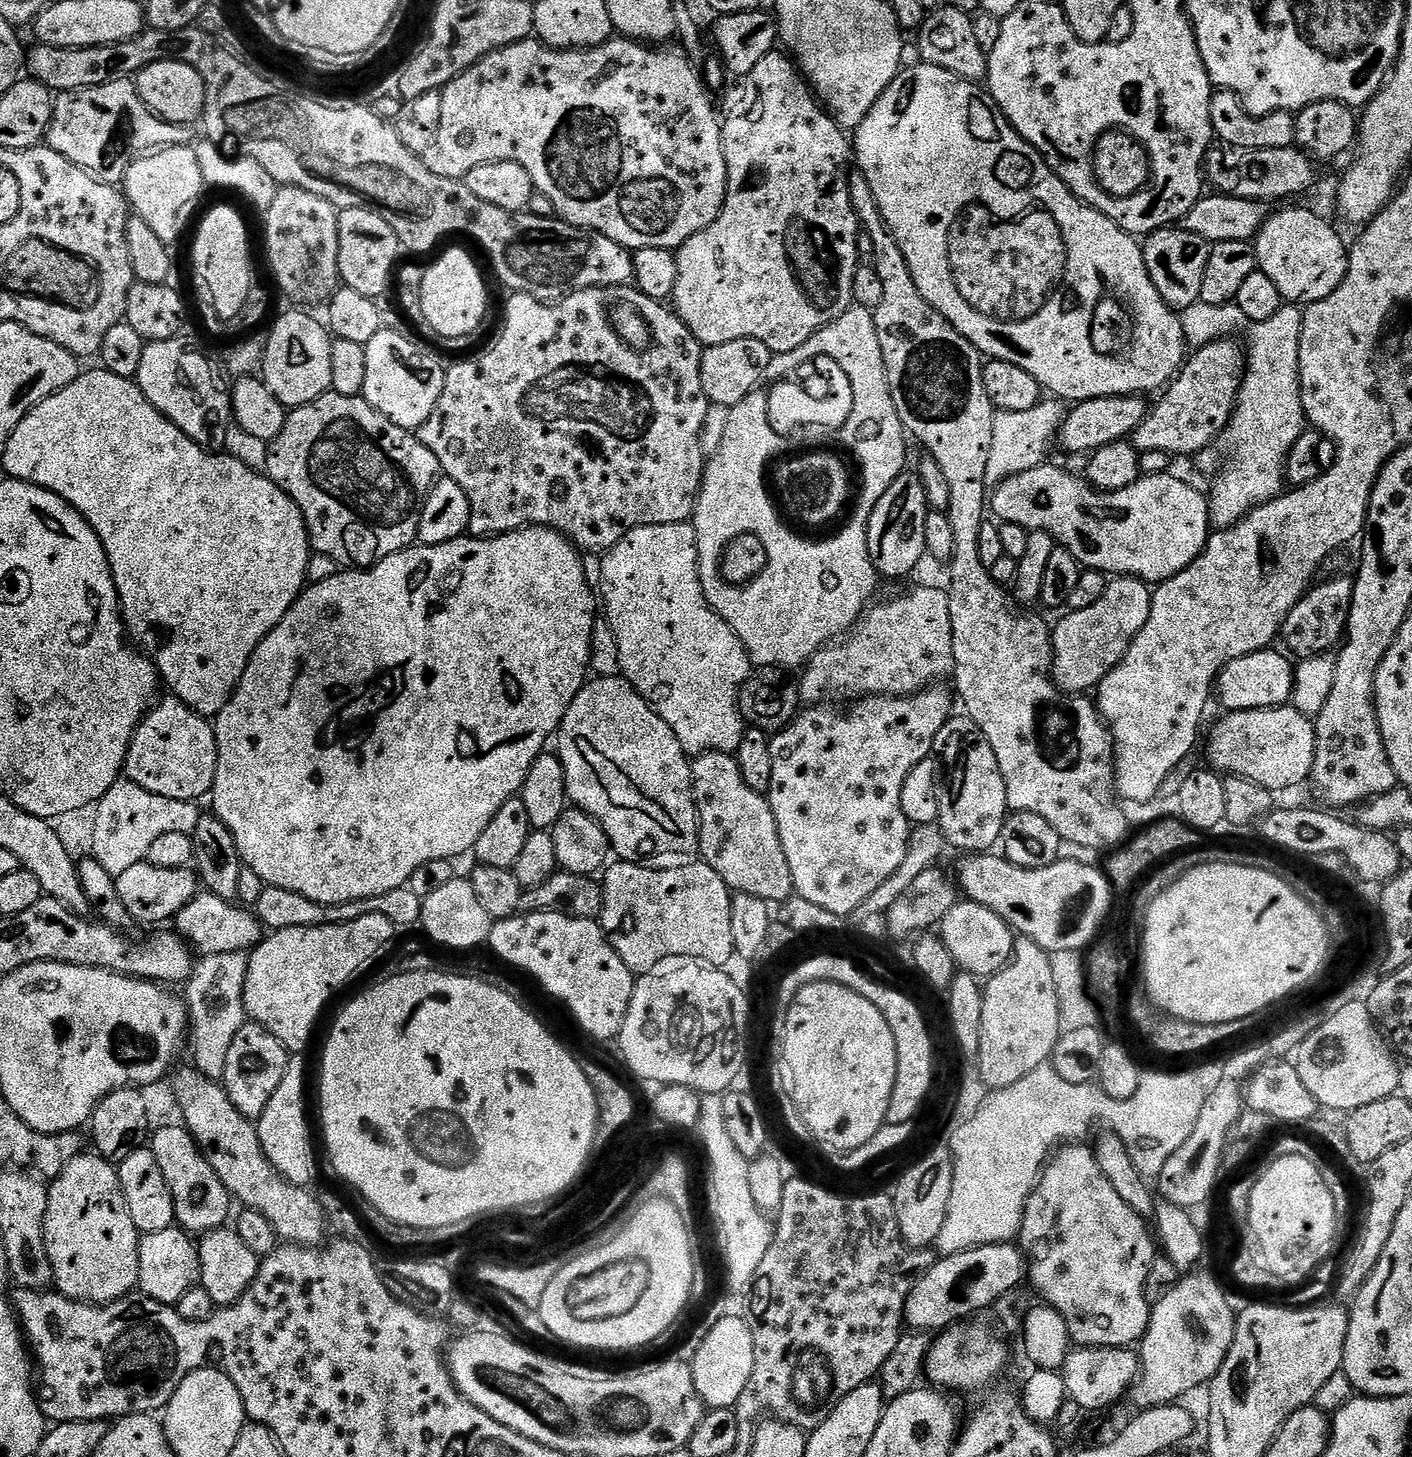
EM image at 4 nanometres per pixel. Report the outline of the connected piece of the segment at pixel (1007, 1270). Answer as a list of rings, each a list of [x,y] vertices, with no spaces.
[[[1015,1243],[987,1244],[974,1250],[966,1250],[962,1254],[950,1254],[937,1259],[927,1274],[910,1290],[904,1307],[904,1322],[909,1329],[931,1333],[932,1328],[943,1330],[957,1322],[969,1319],[971,1312],[980,1312],[983,1308],[991,1309],[1002,1297],[1015,1293],[1016,1287],[1026,1280],[1026,1261],[1023,1252]]]

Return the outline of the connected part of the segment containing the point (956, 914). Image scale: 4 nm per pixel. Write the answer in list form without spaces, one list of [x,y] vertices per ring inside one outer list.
[[[972,900],[958,902],[946,914],[946,918],[938,926],[938,935],[944,941],[946,950],[954,958],[957,969],[963,970],[969,976],[987,978],[1000,972],[1012,959],[1014,933],[1008,923],[994,910],[986,910],[986,906],[978,906]]]

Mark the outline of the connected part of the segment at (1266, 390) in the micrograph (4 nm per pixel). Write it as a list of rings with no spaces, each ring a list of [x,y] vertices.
[[[1285,306],[1274,314],[1274,318],[1266,318],[1266,322],[1252,324],[1248,332],[1248,344],[1246,340],[1246,367],[1244,370],[1244,380],[1240,384],[1240,392],[1236,396],[1236,408],[1232,411],[1232,417],[1228,420],[1228,426],[1216,437],[1214,446],[1209,446],[1199,453],[1200,468],[1204,472],[1216,472],[1216,477],[1212,480],[1212,492],[1208,496],[1208,515],[1213,529],[1230,528],[1238,521],[1243,520],[1253,508],[1259,504],[1265,504],[1276,499],[1285,491],[1286,481],[1284,478],[1284,464],[1288,460],[1290,450],[1294,442],[1306,431],[1306,417],[1302,406],[1302,394],[1300,393],[1300,339],[1302,338],[1302,322],[1304,321],[1303,311],[1296,306]]]

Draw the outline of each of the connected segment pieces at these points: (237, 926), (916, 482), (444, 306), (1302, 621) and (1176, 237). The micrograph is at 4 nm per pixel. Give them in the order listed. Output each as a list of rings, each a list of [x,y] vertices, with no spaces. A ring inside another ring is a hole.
[[[207,890],[201,891],[193,900],[186,902],[186,906],[182,906],[182,910],[174,917],[174,928],[180,939],[189,948],[199,953],[201,957],[213,956],[214,954],[248,952],[255,948],[262,939],[262,925],[260,919],[256,917],[255,911],[249,910],[247,907],[231,900],[218,898],[213,892]]]
[[[905,470],[896,481],[882,494],[878,506],[874,506],[874,514],[870,514],[870,526],[868,527],[868,549],[870,550],[870,562],[876,567],[881,577],[889,576],[896,580],[899,576],[908,576],[920,564],[920,559],[925,559],[928,547],[926,546],[926,522],[930,509],[926,502],[926,490],[922,486],[919,475],[915,471]]]
[[[460,248],[442,253],[432,265],[424,268],[420,297],[424,324],[432,327],[444,340],[474,335],[488,312],[488,288],[484,285],[484,276],[472,261],[471,254]]]
[[[1351,575],[1340,576],[1337,580],[1328,580],[1325,584],[1317,583],[1309,587],[1303,598],[1294,606],[1294,610],[1286,614],[1286,622],[1280,628],[1280,636],[1282,641],[1284,640],[1283,647],[1293,657],[1323,656],[1331,653],[1343,641],[1348,630],[1353,583]]]
[[[1182,226],[1160,228],[1143,241],[1144,261],[1150,274],[1150,282],[1162,294],[1162,298],[1173,310],[1183,310],[1199,301],[1202,294],[1202,278],[1206,262],[1210,262],[1212,245],[1198,234],[1190,234]]]

